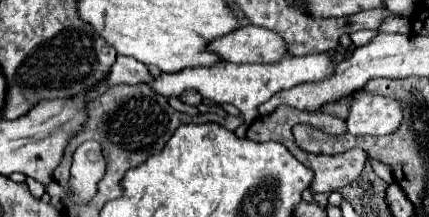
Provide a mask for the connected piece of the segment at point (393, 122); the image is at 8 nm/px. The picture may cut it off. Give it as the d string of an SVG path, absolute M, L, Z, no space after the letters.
M366 90L354 92L350 112L346 118L350 134L386 136L386 134L396 132L400 122L402 122L402 102L400 100L370 94Z

